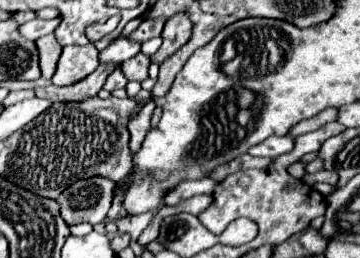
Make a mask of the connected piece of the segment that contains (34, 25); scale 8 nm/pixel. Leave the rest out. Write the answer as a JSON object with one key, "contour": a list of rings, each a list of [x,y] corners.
{"contour":[[[35,18],[35,20],[27,22],[27,24],[23,24],[23,26],[19,28],[19,32],[21,32],[25,38],[29,38],[29,40],[37,40],[37,38],[41,38],[41,36],[45,36],[45,34],[55,32],[55,28],[57,28],[59,22],[61,22],[59,18],[55,18],[55,20]]]}

